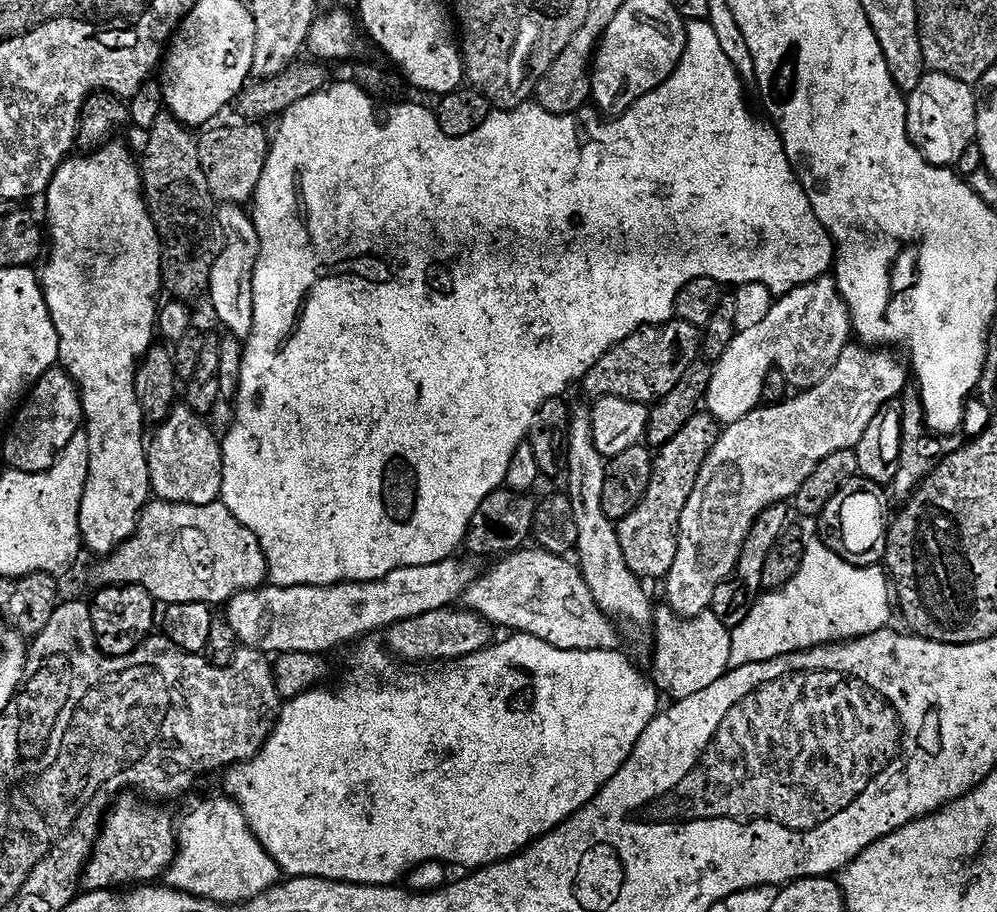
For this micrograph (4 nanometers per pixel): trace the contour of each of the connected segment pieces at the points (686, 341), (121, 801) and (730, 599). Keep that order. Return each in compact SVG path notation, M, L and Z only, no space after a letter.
M673 318L666 324L645 326L602 354L602 358L598 358L598 362L594 362L594 366L590 366L590 370L584 375L582 387L591 398L613 396L651 406L670 394L670 390L674 390L678 382L682 382L682 374L686 374L686 370L697 363L701 352L701 329L690 322Z
M121 795L105 816L100 836L92 848L92 857L84 867L82 877L84 892L103 892L113 886L132 886L137 882L152 882L155 881L152 880L155 876L163 877L169 866L172 865L178 847L178 832L174 824L172 828L171 818L164 812L147 812L132 796L135 795Z
M787 503L775 504L762 510L762 514L758 514L754 526L750 526L750 534L746 534L746 542L742 546L736 563L734 578L725 580L718 586L718 590L714 590L710 611L716 615L718 622L722 622L722 626L726 626L729 630L746 622L746 614L761 595L762 566L766 566L766 558L770 555L774 542L778 542L778 538L784 533L785 528L789 527L788 508Z

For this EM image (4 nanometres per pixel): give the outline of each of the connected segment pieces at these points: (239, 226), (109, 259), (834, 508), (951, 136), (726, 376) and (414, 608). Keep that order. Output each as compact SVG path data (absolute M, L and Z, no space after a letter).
M220 204L216 221L220 227L220 253L214 262L214 270L210 270L207 299L212 299L212 312L223 331L230 336L236 336L242 342L247 341L254 326L254 270L260 257L258 230L254 226L251 215L239 204Z
M109 142L102 148L96 149L94 152L87 154L76 154L61 164L60 169L52 176L52 181L46 193L46 201L48 200L48 228L46 224L46 232L52 235L52 253L48 256L48 265L45 266L44 272L42 271L42 287L44 289L44 297L46 298L46 306L50 310L50 318L54 322L54 326L58 330L58 338L60 339L60 359L59 363L63 365L69 376L76 381L80 386L80 401L84 407L84 418L86 421L86 431L88 434L88 441L90 442L90 466L88 467L88 477L86 478L86 490L82 494L82 506L80 507L80 538L85 549L88 548L92 552L97 552L97 557L103 558L111 556L112 551L119 548L121 544L125 544L130 537L136 532L136 524L140 521L140 513L143 512L145 504L149 503L150 493L152 492L152 483L150 482L150 474L148 473L148 450L146 447L146 436L144 440L144 428L146 429L146 421L142 414L142 406L138 402L138 394L136 393L136 370L140 366L140 361L143 360L147 354L148 349L153 347L154 340L152 340L152 332L157 331L158 328L158 303L156 299L162 296L162 281L164 279L164 250L160 246L160 239L156 233L154 222L148 213L148 204L144 201L144 186L140 174L140 165L137 157L132 157L132 152L124 144L116 144L117 142Z
M857 478L846 482L834 498L826 506L826 510L818 517L820 524L819 539L824 541L834 554L838 554L846 562L861 566L876 566L885 559L888 551L886 539L890 527L890 512L884 509L884 500L880 497L881 485L872 480Z
M928 72L913 92L907 93L908 133L919 152L939 168L955 166L966 146L976 143L976 106L973 85L963 84L946 74Z
M831 275L790 290L773 303L769 314L758 326L751 327L745 332L737 331L734 342L730 342L730 350L726 350L726 354L722 354L722 358L715 361L706 393L707 415L714 417L724 426L746 418L746 414L761 407L762 382L766 382L766 374L774 370L781 372L793 389L812 388L818 382L822 382L826 374L830 374L830 370L834 370L838 358L842 358L852 335L852 319L848 313L848 307Z
M449 558L437 564L399 568L386 574L380 580L367 580L361 584L331 584L328 588L306 586L305 584L293 588L275 586L251 588L240 592L228 601L226 619L230 622L230 626L234 626L237 641L245 648L256 648L265 654L279 654L294 650L326 654L330 648L334 648L346 640L354 642L369 634L376 634L379 628L387 630L392 625L414 618L418 614L430 614L434 610L442 610L455 605L463 597L464 591L482 575L479 559L460 559Z

